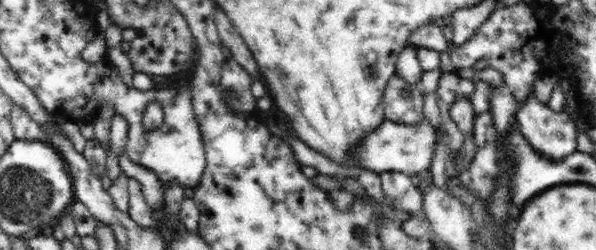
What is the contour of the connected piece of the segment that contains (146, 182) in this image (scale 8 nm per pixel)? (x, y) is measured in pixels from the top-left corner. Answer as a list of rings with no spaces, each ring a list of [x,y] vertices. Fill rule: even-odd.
[[[123,151],[119,156],[119,169],[129,178],[133,177],[141,184],[141,193],[147,201],[147,205],[160,209],[164,204],[164,185],[157,174],[144,166],[137,165],[129,159]]]

